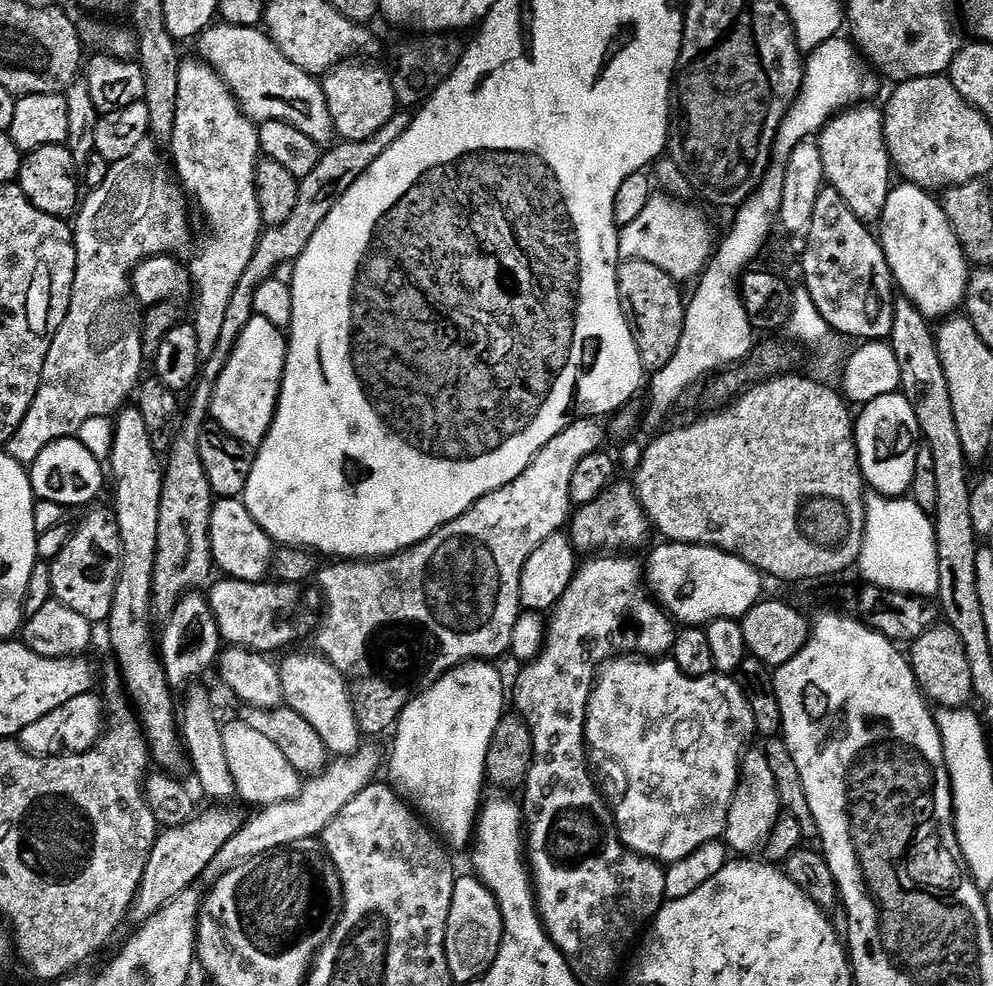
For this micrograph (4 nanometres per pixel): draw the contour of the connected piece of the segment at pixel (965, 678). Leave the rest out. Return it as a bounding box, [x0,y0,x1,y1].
[910,626,973,709]

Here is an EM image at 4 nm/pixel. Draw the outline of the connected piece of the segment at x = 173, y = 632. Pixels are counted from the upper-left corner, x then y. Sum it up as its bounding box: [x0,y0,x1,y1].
[160,596,222,690]

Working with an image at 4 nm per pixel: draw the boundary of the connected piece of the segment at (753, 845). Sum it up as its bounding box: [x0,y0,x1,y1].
[724,749,784,856]

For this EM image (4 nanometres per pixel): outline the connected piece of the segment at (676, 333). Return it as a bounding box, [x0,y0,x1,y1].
[618,260,686,374]

